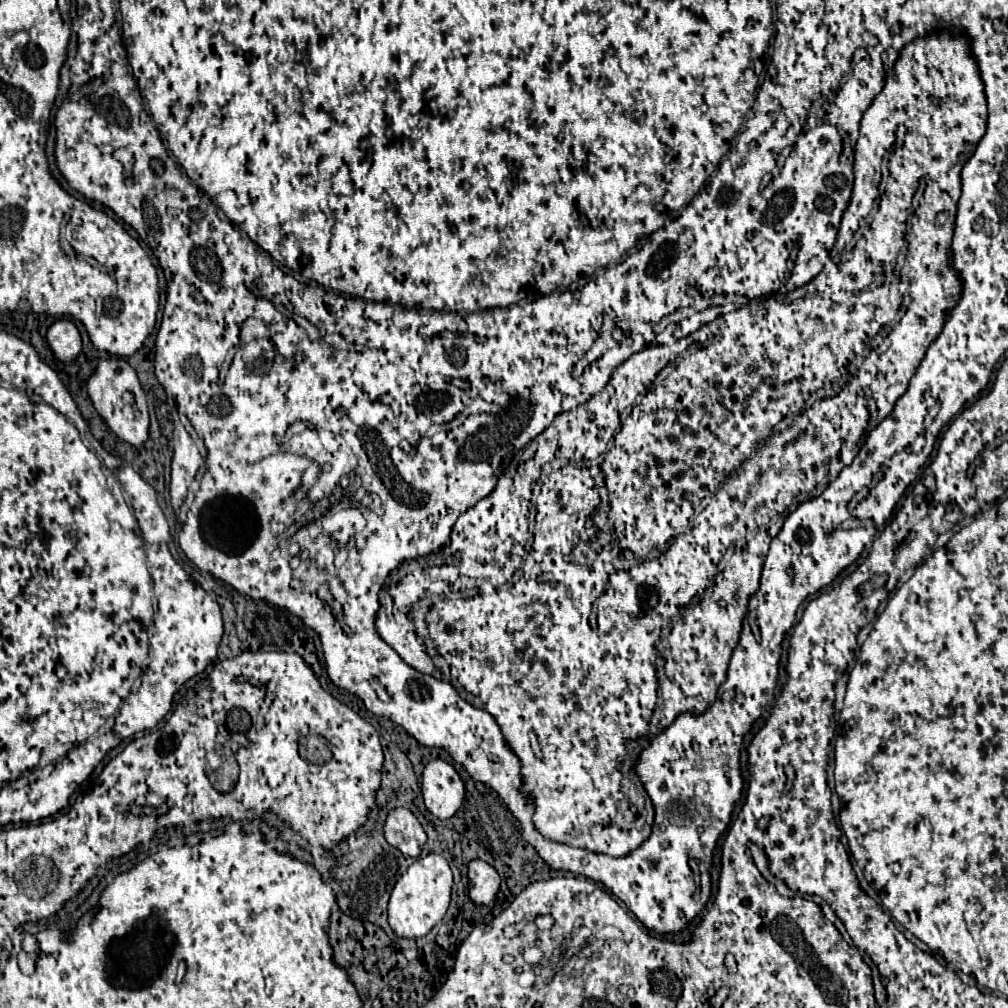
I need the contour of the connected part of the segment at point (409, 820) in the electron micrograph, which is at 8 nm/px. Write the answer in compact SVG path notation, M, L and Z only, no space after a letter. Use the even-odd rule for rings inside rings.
M393 809L387 815L385 839L389 841L389 845L397 847L403 855L417 859L427 841L427 835L411 811Z

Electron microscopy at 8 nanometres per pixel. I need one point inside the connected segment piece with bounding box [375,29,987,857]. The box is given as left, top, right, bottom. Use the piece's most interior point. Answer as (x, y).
(562, 655)

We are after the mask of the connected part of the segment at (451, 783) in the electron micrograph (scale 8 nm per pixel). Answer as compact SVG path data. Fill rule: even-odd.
M435 759L423 771L421 793L426 809L439 819L448 819L463 805L465 785L453 765Z

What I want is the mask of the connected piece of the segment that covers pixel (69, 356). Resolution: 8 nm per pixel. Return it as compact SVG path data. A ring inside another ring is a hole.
M59 319L49 327L47 343L55 357L63 363L75 361L77 355L81 353L81 335L77 327L67 319Z

